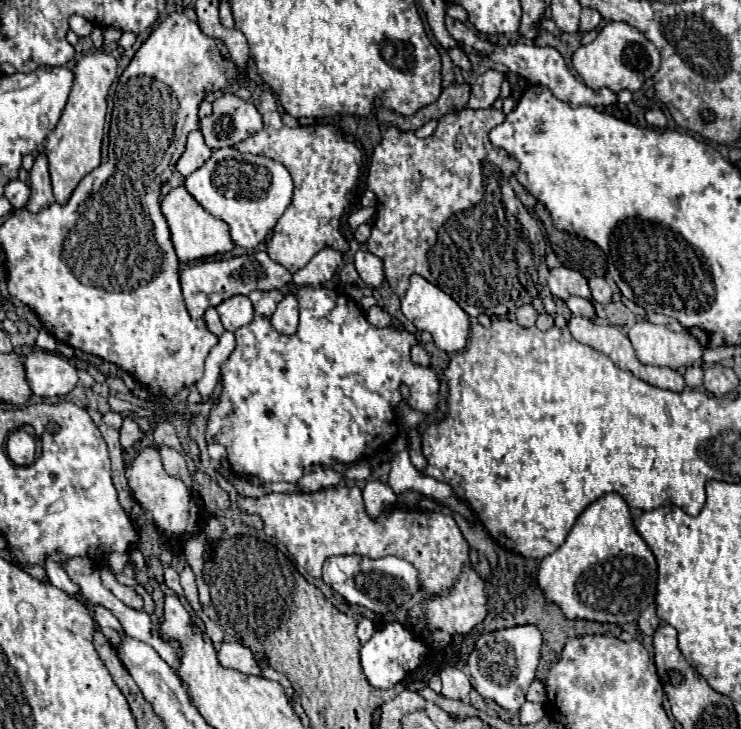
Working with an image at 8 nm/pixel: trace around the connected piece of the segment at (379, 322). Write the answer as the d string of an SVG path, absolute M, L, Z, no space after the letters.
M380 306L370 308L370 310L366 312L366 318L368 318L368 322L370 322L372 326L376 326L376 328L386 328L392 321L390 314L388 314L384 308L380 308Z

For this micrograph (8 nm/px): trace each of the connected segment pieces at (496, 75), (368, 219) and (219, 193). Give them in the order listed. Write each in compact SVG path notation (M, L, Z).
M488 70L488 72L480 74L476 78L476 82L472 84L468 108L472 108L472 110L490 108L494 104L494 100L500 98L500 84L504 78L506 76L502 72L496 72L496 70Z
M360 208L350 213L348 223L352 229L356 229L359 225L363 223L372 224L375 220L375 216L375 208Z
M236 148L214 150L204 166L186 178L184 186L206 212L228 224L232 242L246 250L264 242L290 204L294 188L292 178L282 164L264 156L242 154Z

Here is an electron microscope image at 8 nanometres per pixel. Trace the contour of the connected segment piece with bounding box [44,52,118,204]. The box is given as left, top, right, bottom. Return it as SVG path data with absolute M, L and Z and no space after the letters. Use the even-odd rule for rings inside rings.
M92 52L82 56L74 68L74 86L68 98L68 104L60 116L56 128L48 134L44 148L50 164L52 188L58 204L66 204L78 182L90 174L100 164L100 148L102 148L102 128L106 116L106 96L110 84L116 78L116 58L106 52Z

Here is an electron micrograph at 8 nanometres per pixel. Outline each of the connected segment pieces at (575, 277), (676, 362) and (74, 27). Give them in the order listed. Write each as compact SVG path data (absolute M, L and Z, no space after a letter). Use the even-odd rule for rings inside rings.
M554 268L550 270L548 276L548 286L552 290L554 296L566 300L570 294L580 296L580 298L590 298L590 288L588 288L588 280L578 272L578 270L570 270L570 268Z
M638 322L628 330L628 338L642 364L678 370L702 360L702 346L688 332L670 332L666 326Z
M70 16L70 30L74 32L74 34L78 34L78 36L88 36L90 32L92 32L92 22L88 22L88 20L84 20L82 16Z

